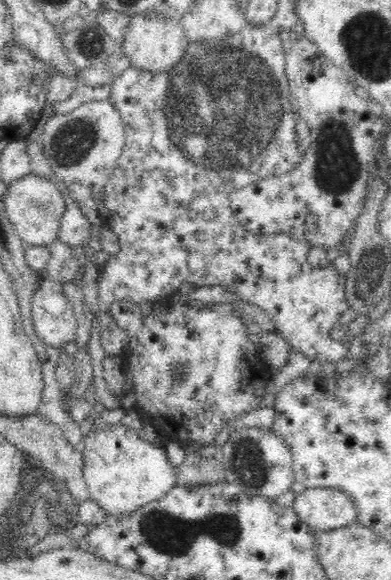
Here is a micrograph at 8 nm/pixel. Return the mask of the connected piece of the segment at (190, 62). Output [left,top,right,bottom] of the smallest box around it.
[96,23,349,364]

